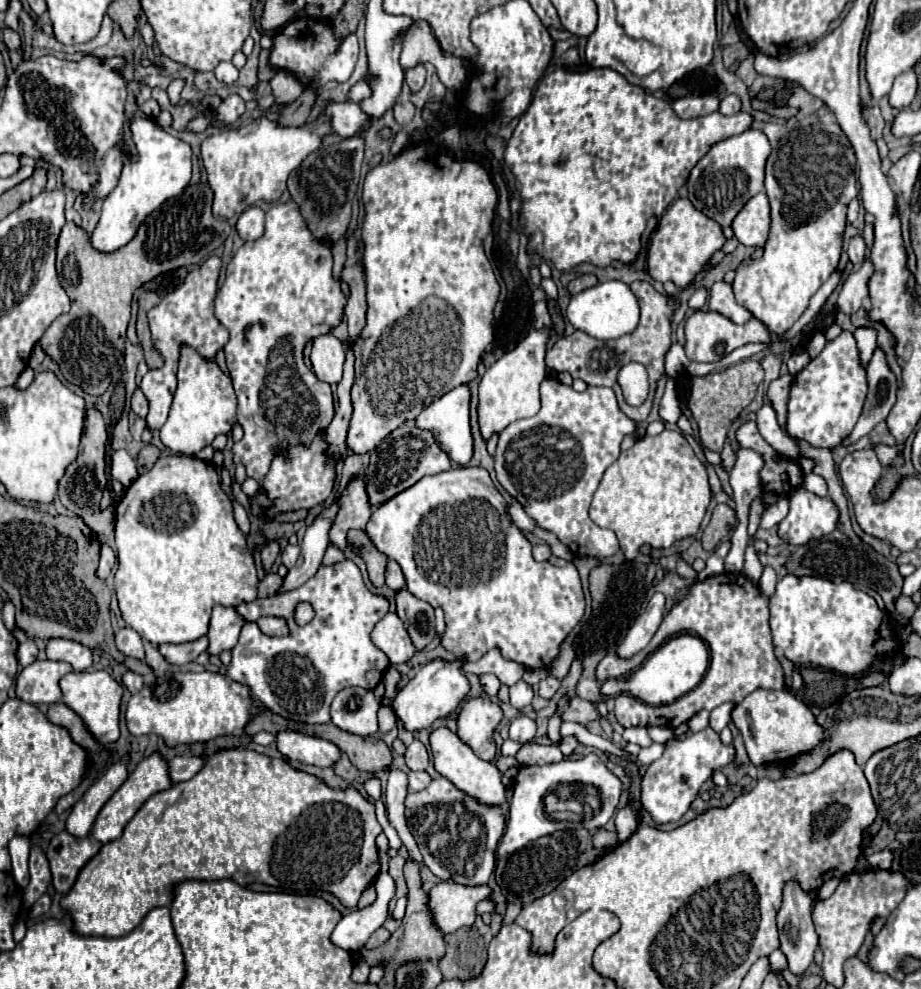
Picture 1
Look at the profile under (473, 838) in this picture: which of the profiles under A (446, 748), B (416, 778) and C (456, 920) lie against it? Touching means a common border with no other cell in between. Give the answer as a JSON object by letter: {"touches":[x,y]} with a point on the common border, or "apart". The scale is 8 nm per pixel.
{"A":{"touches":[468,794]},"B":{"touches":[422,789]},"C":{"touches":[462,884]}}

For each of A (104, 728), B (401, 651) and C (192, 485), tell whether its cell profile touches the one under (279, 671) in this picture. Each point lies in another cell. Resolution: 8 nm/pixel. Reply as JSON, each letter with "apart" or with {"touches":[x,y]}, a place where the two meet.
{"A":"apart","B":{"touches":[375,644]},"C":{"touches":[246,602]}}

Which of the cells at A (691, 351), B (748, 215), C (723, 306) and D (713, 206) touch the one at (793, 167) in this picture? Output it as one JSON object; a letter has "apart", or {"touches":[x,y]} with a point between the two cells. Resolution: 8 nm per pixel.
{"A":{"touches":[763,323]},"B":{"touches":[766,196]},"C":{"touches":[738,302]},"D":{"touches":[765,168]}}

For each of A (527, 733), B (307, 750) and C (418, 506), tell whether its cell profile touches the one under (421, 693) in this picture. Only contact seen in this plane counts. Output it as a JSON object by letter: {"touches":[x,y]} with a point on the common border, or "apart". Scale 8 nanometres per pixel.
{"A":"apart","B":"apart","C":{"touches":[463,655]}}

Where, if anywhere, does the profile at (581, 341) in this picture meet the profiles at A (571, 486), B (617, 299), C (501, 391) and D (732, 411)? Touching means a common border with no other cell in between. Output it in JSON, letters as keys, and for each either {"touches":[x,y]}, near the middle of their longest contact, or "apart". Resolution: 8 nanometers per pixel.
{"A":{"touches":[617,402]},"B":{"touches":[623,334]},"C":{"touches":[545,361]},"D":"apart"}

